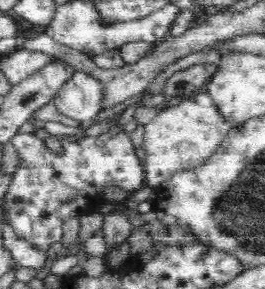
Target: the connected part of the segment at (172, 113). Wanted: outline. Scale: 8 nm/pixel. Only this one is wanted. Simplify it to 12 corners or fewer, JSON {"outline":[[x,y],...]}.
{"outline":[[205,90],[143,126],[155,189],[200,167],[233,128]]}

